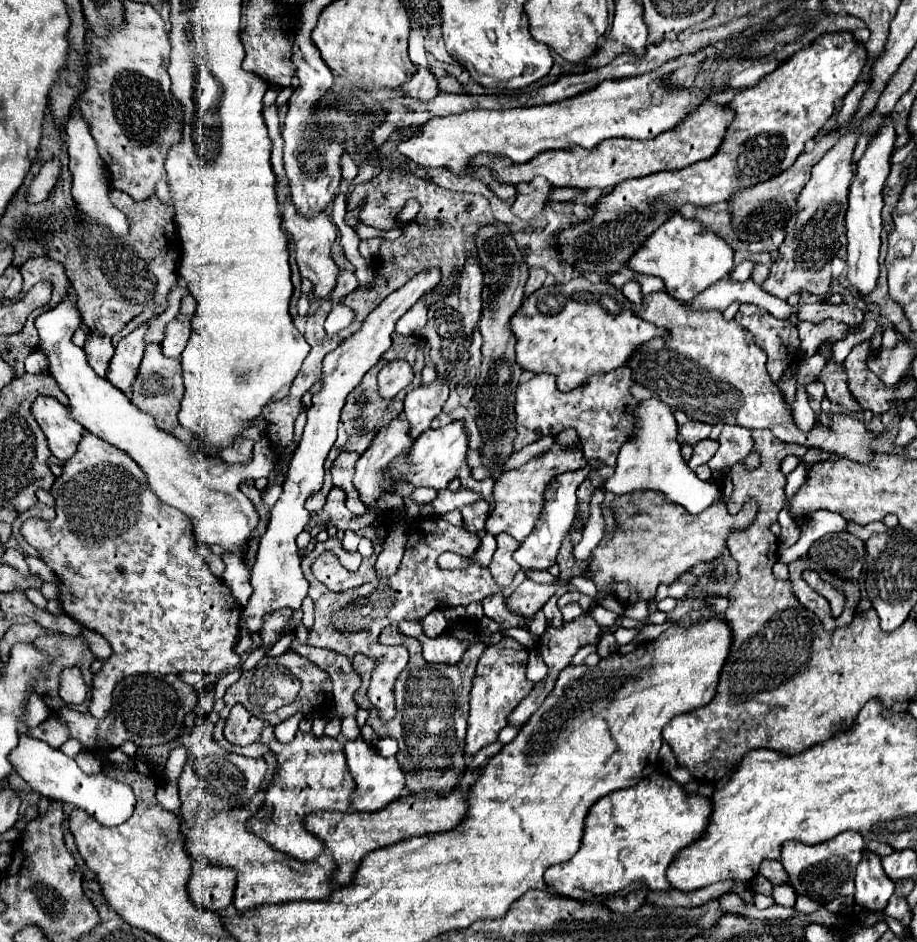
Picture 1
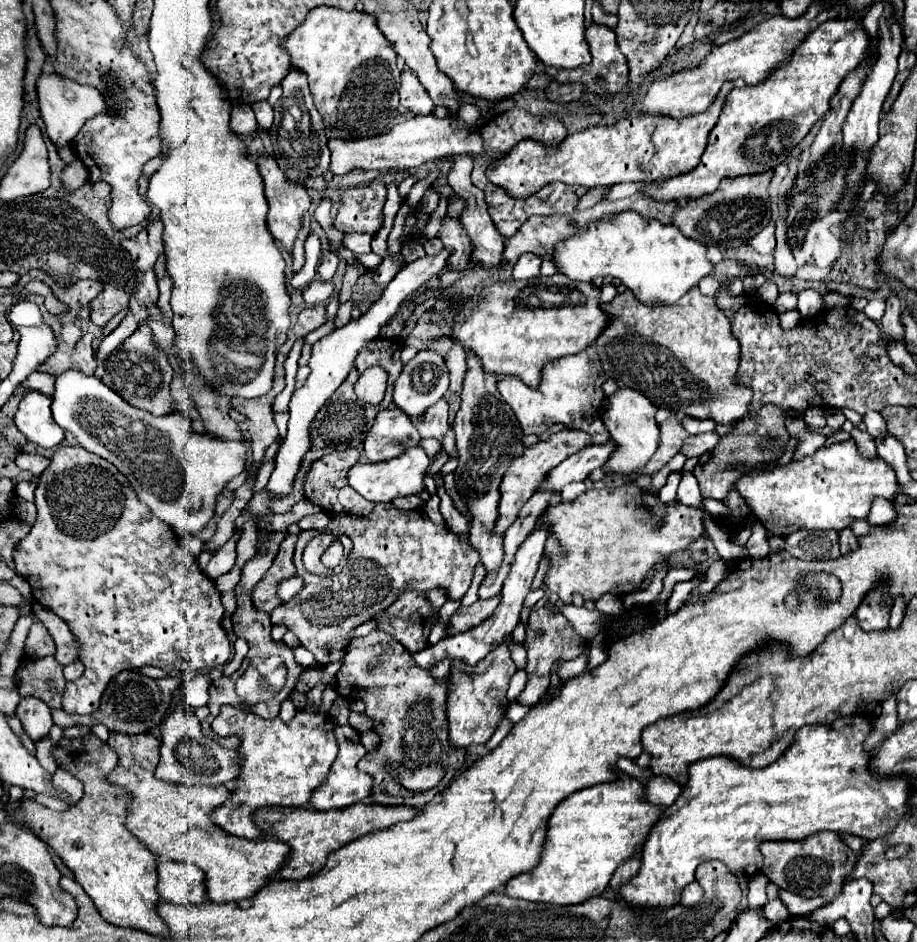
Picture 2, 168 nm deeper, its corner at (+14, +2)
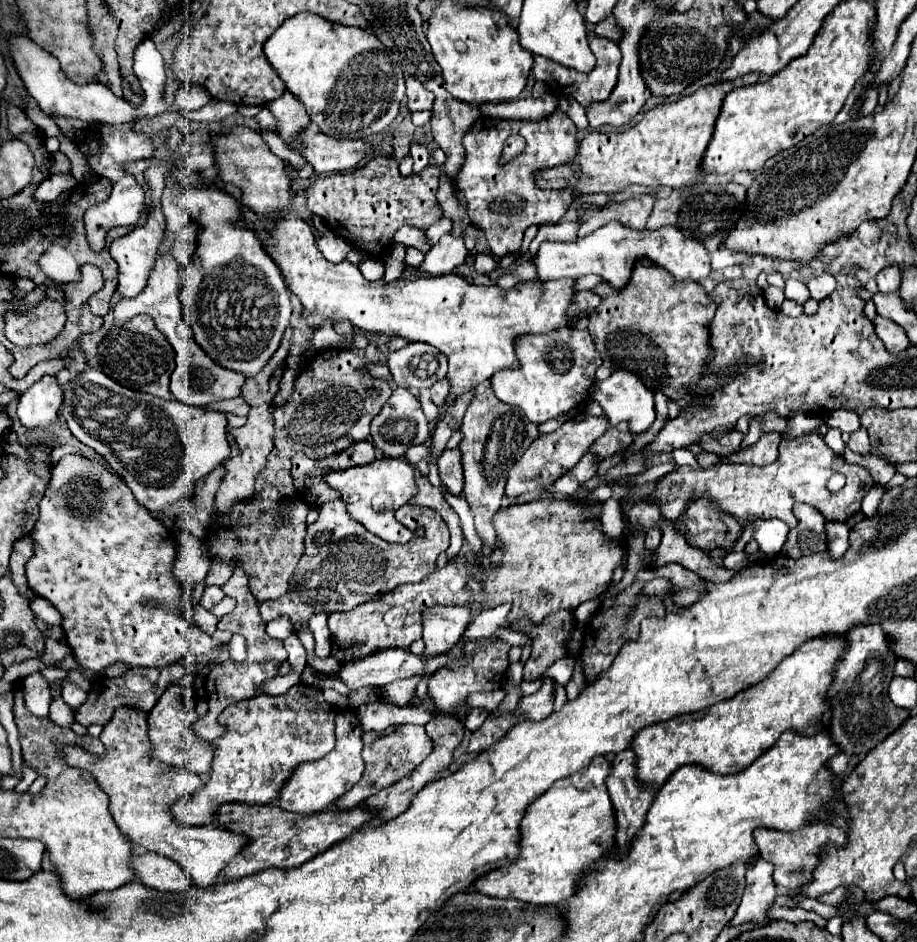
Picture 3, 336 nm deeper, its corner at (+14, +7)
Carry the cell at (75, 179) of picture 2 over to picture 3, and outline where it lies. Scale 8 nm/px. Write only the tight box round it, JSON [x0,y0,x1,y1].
[36,174,74,202]

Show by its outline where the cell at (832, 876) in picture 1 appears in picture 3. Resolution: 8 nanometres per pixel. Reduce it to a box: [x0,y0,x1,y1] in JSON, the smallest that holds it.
[754,820,846,892]

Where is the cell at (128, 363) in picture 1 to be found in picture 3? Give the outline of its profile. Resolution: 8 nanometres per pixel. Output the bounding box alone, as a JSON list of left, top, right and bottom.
[110,156,174,298]

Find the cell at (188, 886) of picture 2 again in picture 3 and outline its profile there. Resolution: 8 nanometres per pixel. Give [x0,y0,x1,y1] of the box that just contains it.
[132,852,190,892]

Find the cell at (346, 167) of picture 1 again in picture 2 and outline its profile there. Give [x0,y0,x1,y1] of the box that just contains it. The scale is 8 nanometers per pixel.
[282,5,400,137]

